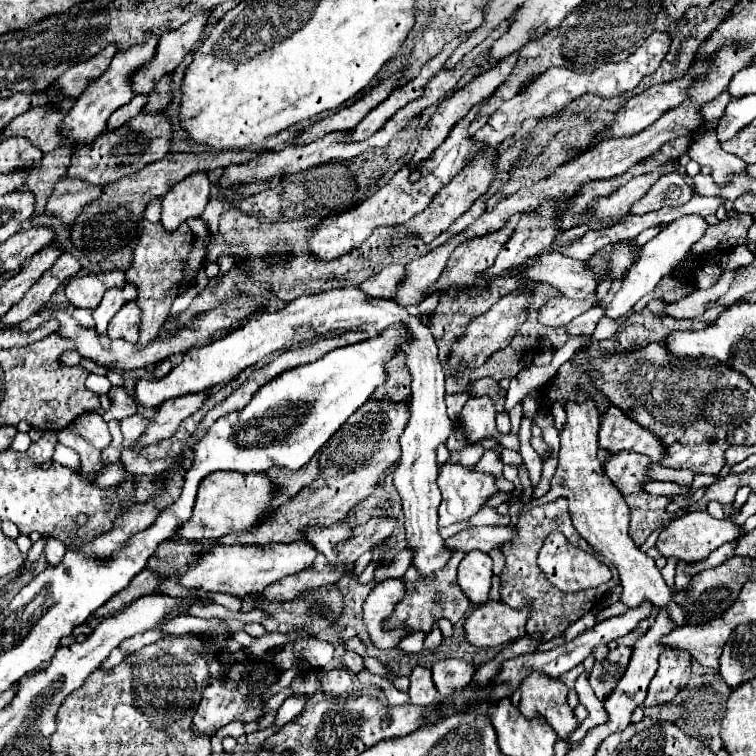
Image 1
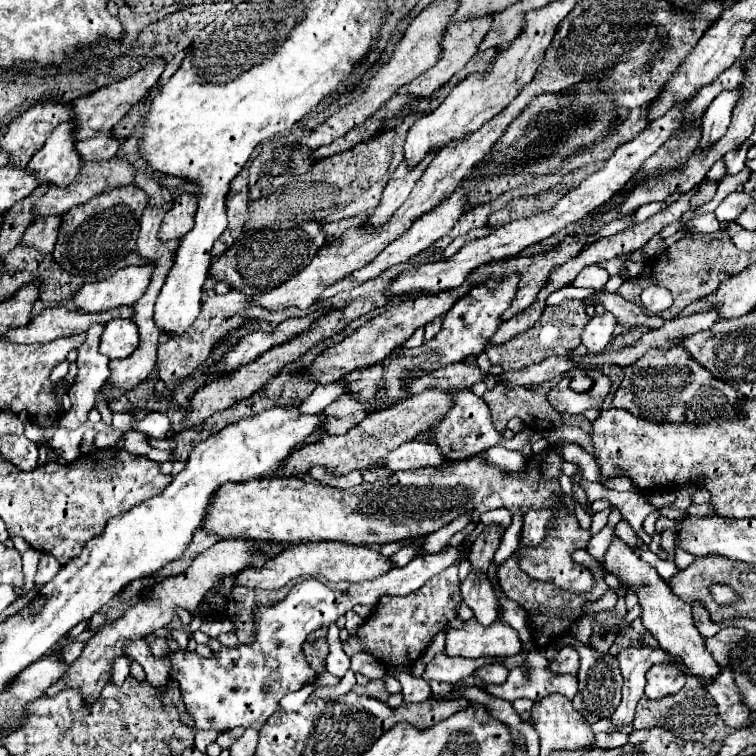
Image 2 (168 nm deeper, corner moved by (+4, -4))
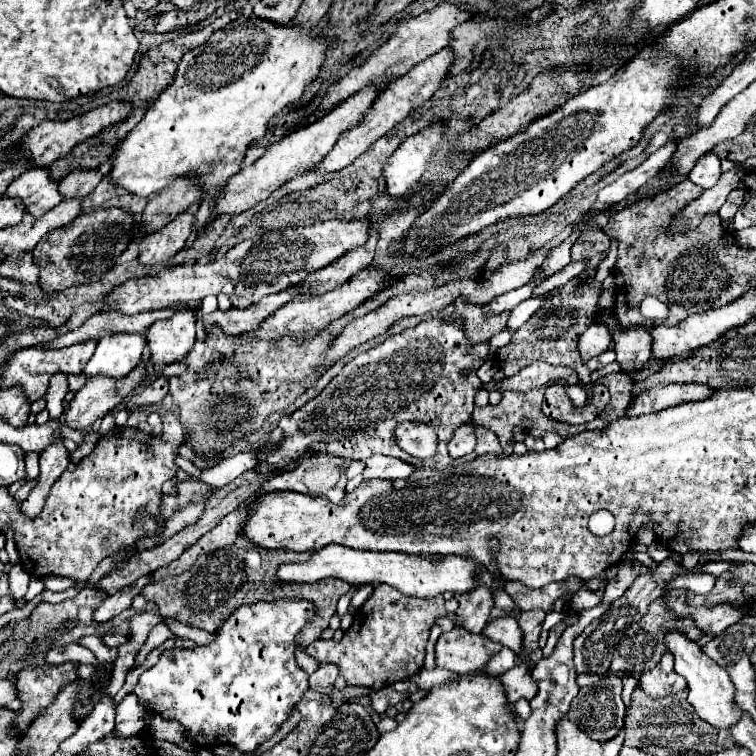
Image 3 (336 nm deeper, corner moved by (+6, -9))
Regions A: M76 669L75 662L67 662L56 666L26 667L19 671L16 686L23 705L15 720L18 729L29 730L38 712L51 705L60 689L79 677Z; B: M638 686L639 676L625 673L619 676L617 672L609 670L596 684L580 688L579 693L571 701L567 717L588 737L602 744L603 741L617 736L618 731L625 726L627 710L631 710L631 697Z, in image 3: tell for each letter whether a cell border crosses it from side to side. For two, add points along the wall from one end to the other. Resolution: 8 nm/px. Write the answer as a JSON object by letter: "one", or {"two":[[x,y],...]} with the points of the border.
{"A":"one","B":{"two":[[621,676],[622,689],[620,696],[627,709]]}}

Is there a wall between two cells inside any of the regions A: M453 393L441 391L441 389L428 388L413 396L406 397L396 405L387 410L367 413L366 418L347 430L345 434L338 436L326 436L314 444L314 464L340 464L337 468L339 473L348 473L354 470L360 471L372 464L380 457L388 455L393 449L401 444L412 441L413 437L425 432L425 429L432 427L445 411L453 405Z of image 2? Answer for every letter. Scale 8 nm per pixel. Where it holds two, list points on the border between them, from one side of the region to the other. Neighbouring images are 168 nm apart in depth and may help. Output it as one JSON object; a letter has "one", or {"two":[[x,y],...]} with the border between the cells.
{"A":"one"}

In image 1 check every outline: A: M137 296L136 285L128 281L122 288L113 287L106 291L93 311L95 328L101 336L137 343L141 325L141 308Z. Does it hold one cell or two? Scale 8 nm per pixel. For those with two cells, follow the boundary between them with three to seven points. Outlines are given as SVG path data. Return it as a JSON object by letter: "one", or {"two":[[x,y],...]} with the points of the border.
{"A":{"two":[[136,299],[129,299],[110,318],[106,326],[106,336]]}}

